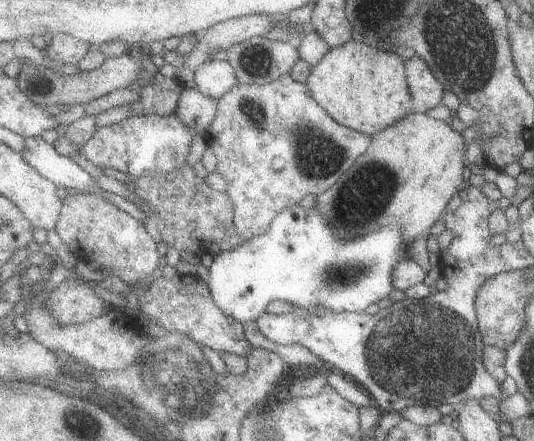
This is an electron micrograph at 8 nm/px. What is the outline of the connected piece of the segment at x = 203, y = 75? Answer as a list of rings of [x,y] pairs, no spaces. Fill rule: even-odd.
[[[208,60],[194,72],[195,87],[218,100],[240,84],[234,66],[228,60]]]

